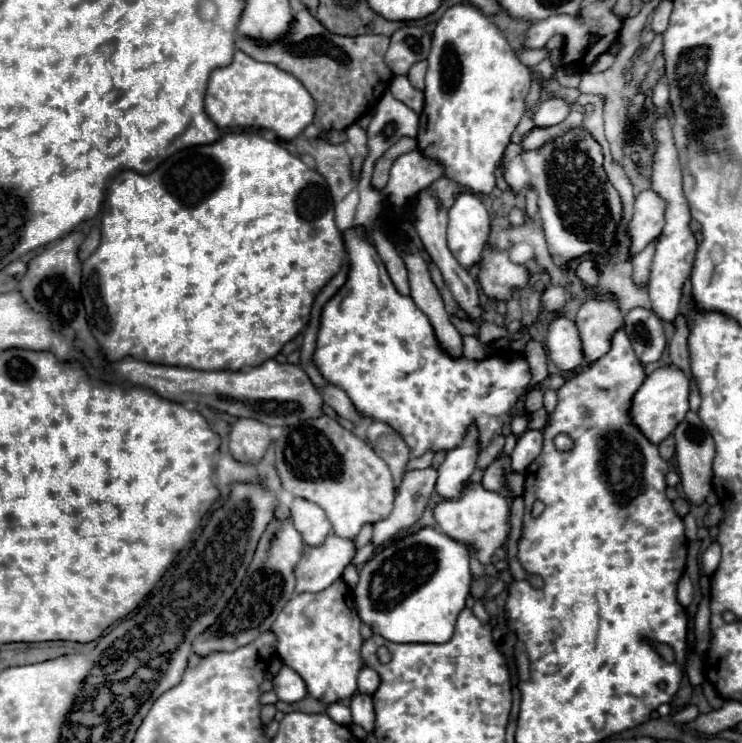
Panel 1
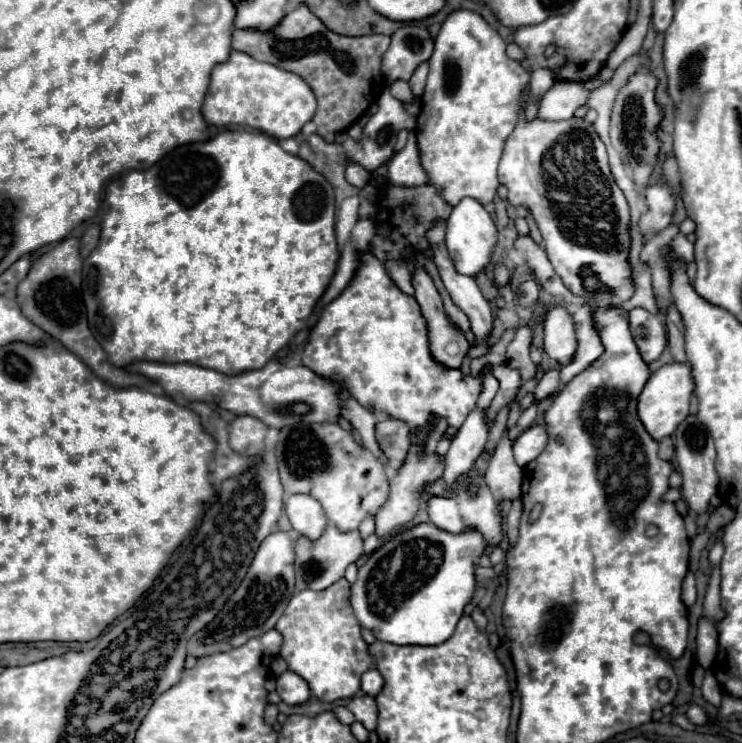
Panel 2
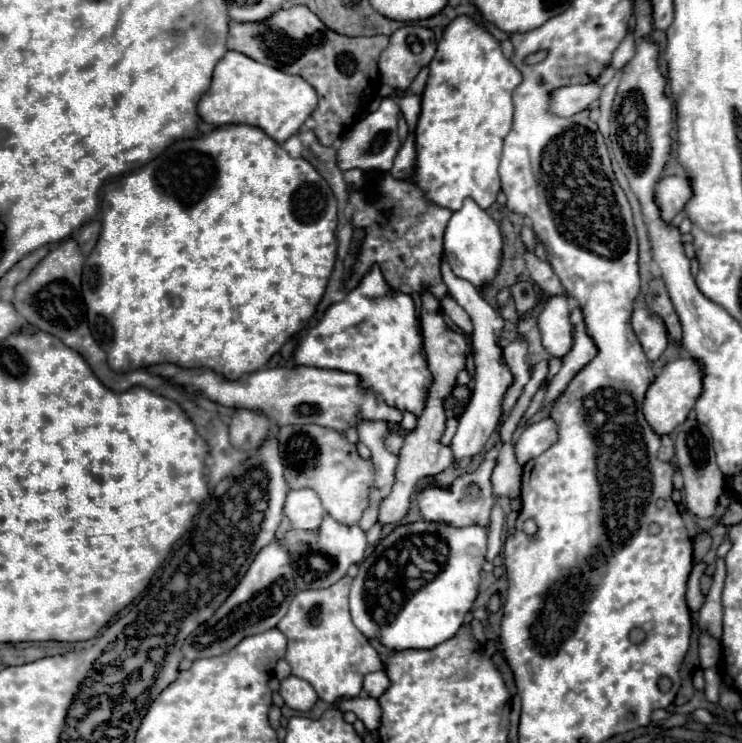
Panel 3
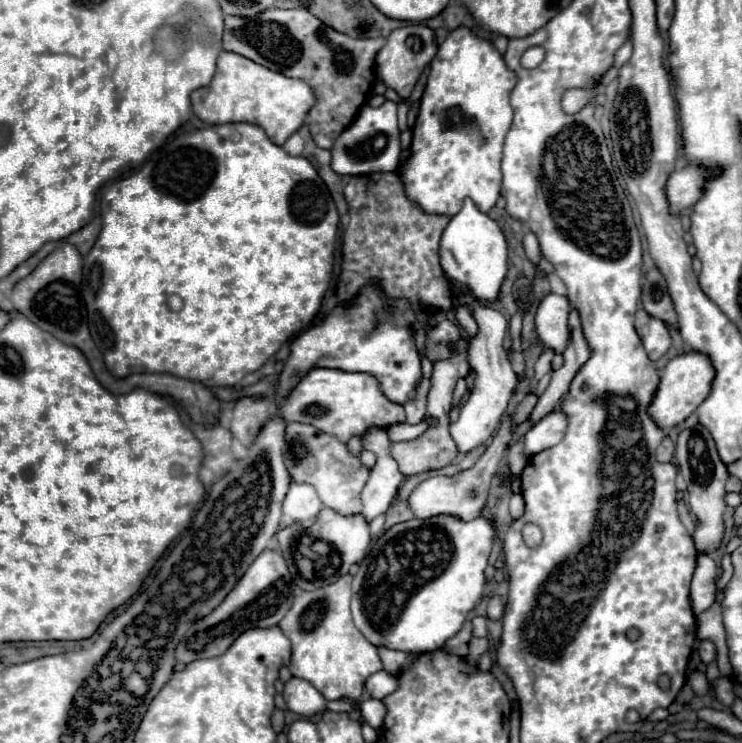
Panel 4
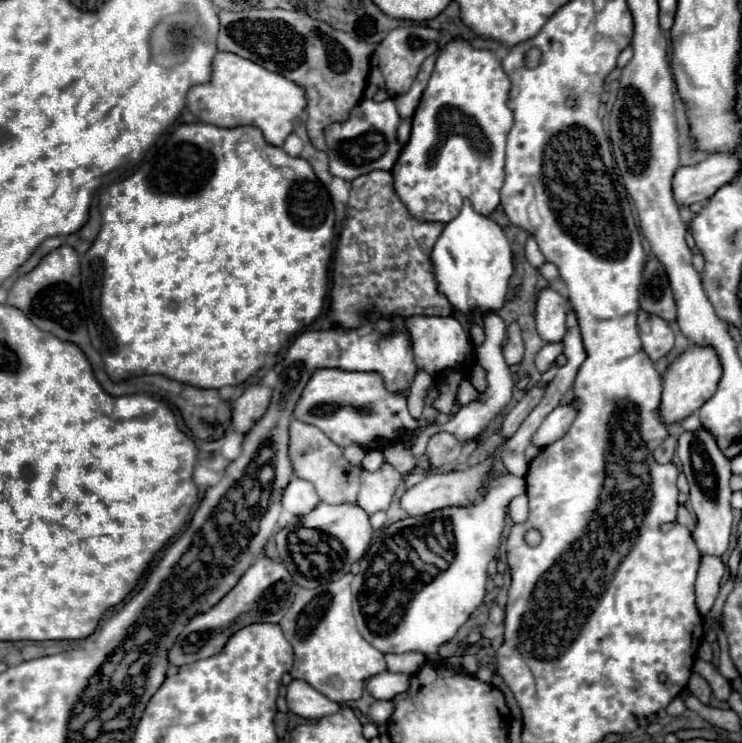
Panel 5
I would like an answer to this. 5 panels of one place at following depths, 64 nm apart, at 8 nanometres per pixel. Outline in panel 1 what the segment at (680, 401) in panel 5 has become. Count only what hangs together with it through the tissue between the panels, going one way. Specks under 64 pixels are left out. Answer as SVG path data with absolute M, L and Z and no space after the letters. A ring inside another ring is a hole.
M676 366L658 368L646 376L644 384L632 398L630 414L632 414L634 424L644 432L644 436L650 442L660 444L684 420L684 416L688 412L688 392L690 392L690 378L684 374L684 370L680 370Z

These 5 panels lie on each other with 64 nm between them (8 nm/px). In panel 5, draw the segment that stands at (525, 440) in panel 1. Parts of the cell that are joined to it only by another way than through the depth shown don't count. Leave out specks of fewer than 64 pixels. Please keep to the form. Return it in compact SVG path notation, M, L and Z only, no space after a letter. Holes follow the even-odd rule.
M572 402L566 404L558 404L542 422L542 426L538 428L538 432L532 436L532 442L540 448L550 446L552 442L560 440L568 428L572 426L572 420L576 418L576 406Z

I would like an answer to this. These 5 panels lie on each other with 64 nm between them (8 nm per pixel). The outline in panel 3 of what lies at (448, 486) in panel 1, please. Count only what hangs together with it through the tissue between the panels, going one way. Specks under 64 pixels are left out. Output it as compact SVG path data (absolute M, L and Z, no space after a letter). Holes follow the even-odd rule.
M442 258L442 278L448 286L450 296L470 314L472 324L474 324L474 332L470 336L472 340L472 358L474 358L474 390L472 390L472 398L468 402L468 406L464 408L464 412L460 414L458 420L458 428L456 434L452 438L452 452L454 452L454 462L458 466L464 466L470 462L470 458L474 454L478 454L484 444L490 440L492 432L498 428L500 416L502 416L502 402L506 398L508 388L514 384L514 376L510 372L510 368L506 366L506 362L502 360L502 346L500 336L502 336L502 328L504 328L504 318L500 316L498 310L494 310L480 294L478 288L474 288L468 280L456 278L446 262L446 258Z

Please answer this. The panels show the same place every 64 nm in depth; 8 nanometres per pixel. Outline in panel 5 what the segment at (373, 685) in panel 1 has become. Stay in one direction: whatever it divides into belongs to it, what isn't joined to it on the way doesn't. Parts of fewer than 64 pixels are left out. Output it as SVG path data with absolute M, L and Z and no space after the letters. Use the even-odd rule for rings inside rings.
M380 672L372 676L366 684L366 690L376 700L392 700L400 692L406 692L410 684L408 674L392 674L392 672Z

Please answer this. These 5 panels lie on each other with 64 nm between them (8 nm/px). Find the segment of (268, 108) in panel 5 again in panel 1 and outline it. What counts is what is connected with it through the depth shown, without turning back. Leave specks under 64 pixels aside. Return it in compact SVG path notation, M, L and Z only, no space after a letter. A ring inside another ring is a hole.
M236 50L232 64L216 68L208 82L206 114L220 128L248 126L272 130L280 140L294 140L312 122L316 102L310 92L288 72L280 72L274 64L252 60L248 54Z

